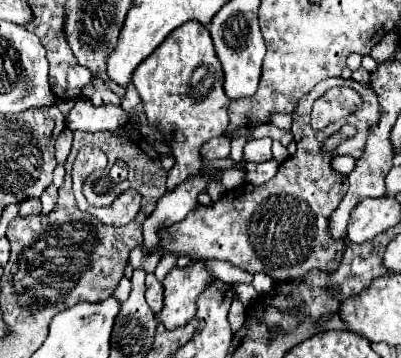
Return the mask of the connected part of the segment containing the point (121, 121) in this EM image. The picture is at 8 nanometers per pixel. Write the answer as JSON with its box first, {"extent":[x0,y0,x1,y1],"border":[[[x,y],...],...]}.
{"extent":[67,97,127,131],"border":[[[81,97],[77,99],[75,107],[67,115],[67,127],[71,131],[83,129],[83,131],[111,131],[127,125],[127,113],[121,105],[101,105],[95,107],[89,103],[89,99]]]}

